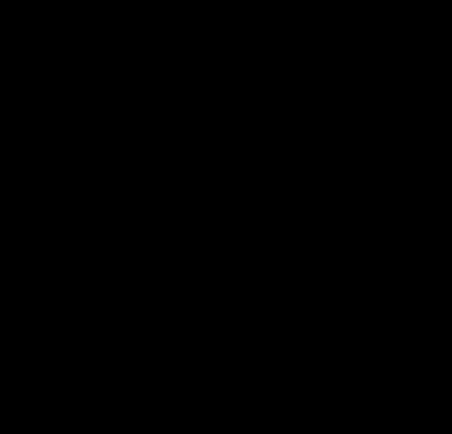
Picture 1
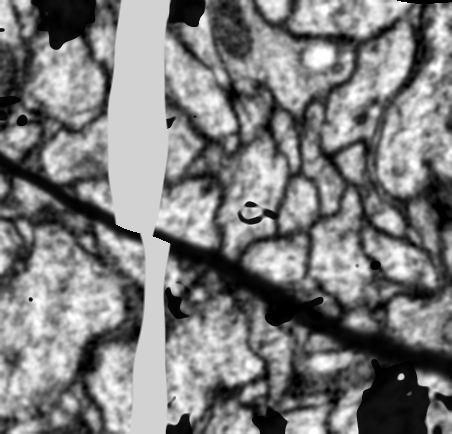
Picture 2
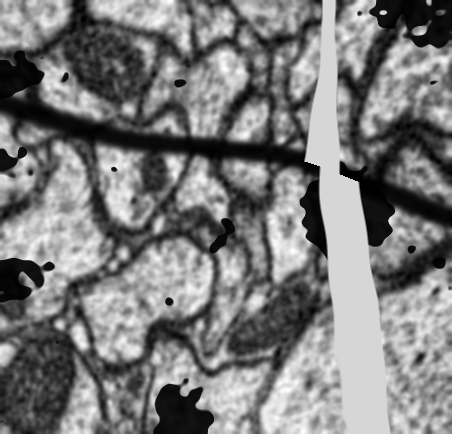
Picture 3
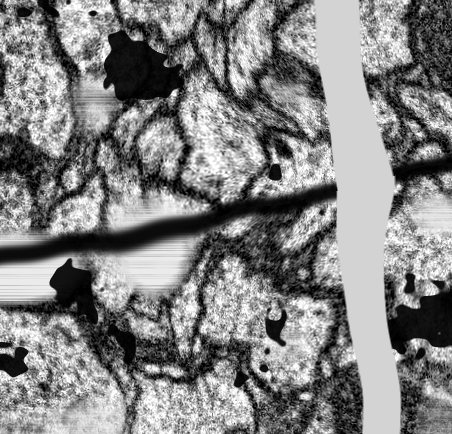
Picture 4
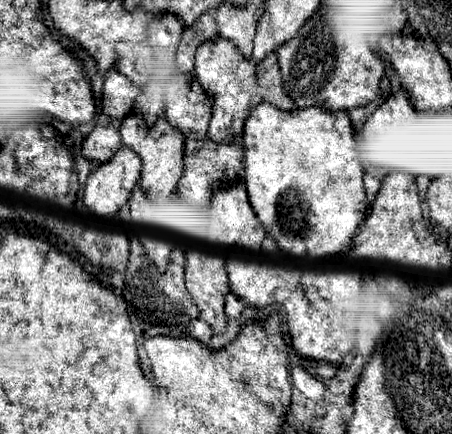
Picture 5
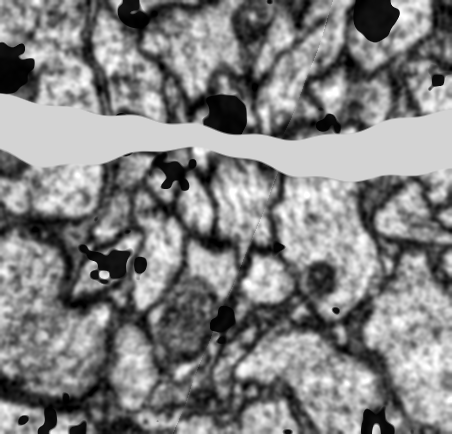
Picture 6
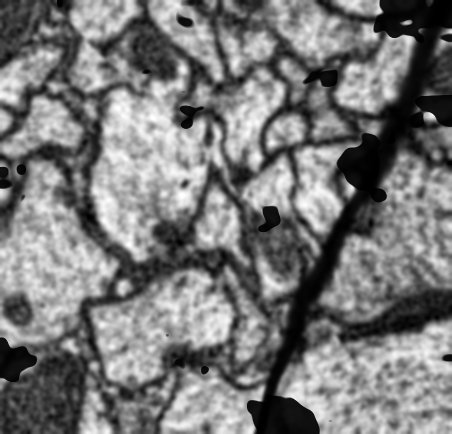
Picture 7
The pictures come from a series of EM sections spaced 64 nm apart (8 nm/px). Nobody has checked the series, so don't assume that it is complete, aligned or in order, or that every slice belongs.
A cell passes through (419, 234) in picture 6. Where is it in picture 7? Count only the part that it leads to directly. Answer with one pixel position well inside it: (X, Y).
(47, 125)

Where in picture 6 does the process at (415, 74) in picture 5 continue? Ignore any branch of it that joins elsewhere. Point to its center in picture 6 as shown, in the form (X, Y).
(441, 100)

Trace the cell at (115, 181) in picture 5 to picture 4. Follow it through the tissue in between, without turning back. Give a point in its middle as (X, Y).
(76, 217)

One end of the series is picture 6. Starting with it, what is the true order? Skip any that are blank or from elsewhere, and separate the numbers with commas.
6, 2, 4, 7, 3, 5

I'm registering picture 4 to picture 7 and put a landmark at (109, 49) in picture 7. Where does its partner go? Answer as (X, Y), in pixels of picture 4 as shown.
(371, 66)

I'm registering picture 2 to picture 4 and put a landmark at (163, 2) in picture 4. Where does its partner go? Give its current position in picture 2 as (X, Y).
(303, 63)

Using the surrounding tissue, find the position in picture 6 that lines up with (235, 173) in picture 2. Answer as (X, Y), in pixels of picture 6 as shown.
(259, 175)

